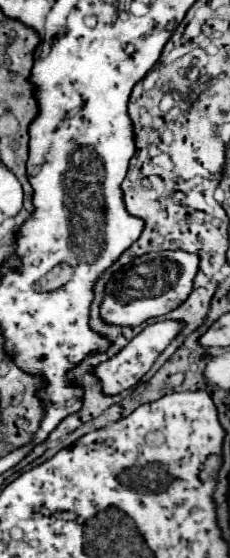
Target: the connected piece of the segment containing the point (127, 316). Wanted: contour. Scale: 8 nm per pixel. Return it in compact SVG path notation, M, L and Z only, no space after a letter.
M183 250L149 252L141 258L135 258L119 272L115 272L107 282L101 302L101 320L115 326L139 326L151 318L171 312L191 294L197 268L199 256Z

